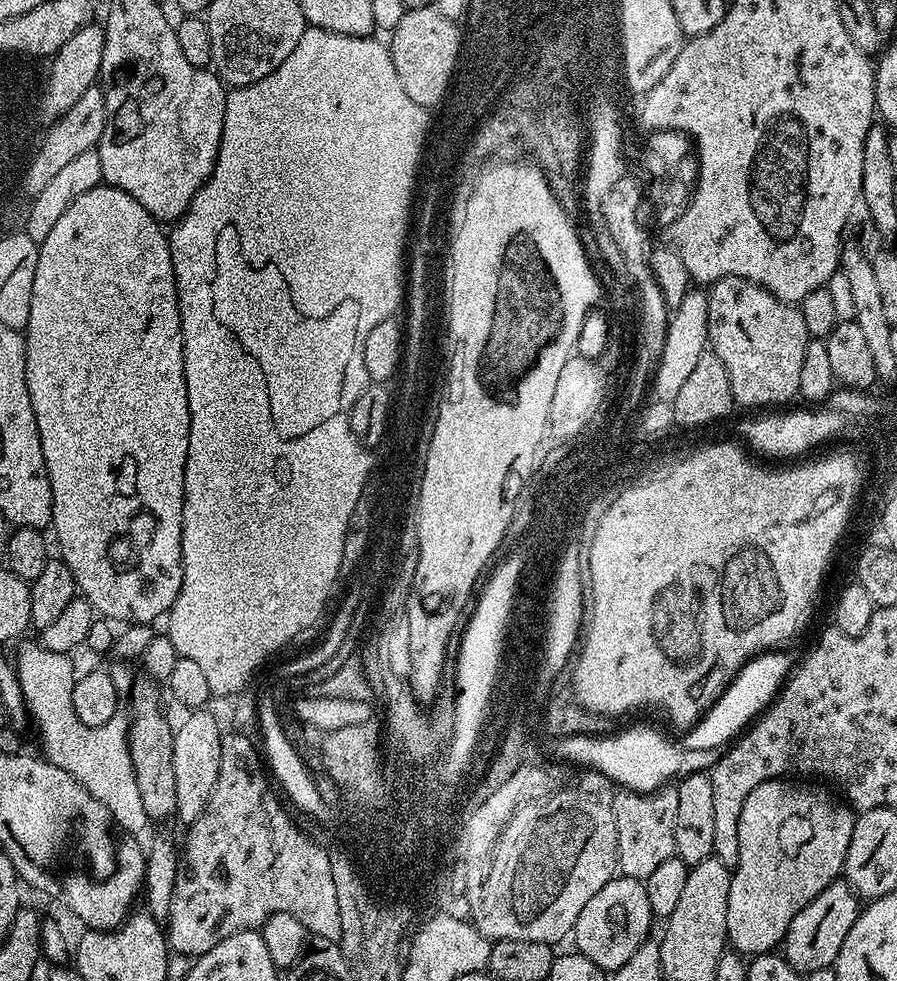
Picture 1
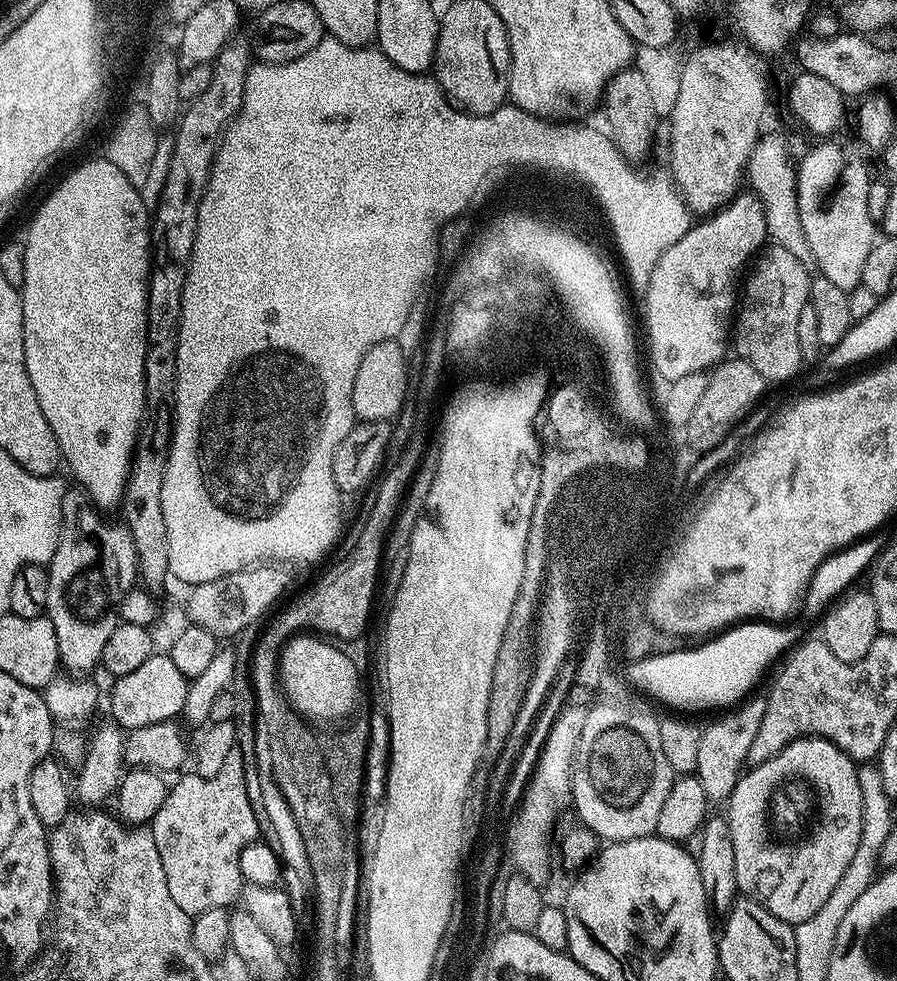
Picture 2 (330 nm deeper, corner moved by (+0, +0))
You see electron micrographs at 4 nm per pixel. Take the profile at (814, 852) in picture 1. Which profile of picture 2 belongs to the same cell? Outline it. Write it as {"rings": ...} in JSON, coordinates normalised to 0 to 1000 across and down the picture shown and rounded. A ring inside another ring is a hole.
{"rings":[[[896,750],[892,754],[881,756],[863,773],[831,786],[818,801],[815,811],[812,812],[809,823],[812,823],[809,835],[814,842],[814,854],[818,854],[822,906],[833,916],[844,917],[851,926],[858,928],[858,932],[876,939],[877,942],[886,944],[899,940],[899,936],[905,935],[916,925],[916,919],[925,915],[930,903],[934,903],[939,891],[943,891],[943,883],[948,883],[948,875],[952,875],[952,866],[957,866],[957,854],[961,854],[961,801],[958,800],[955,776],[939,766],[928,754],[922,754],[918,750]]]}

